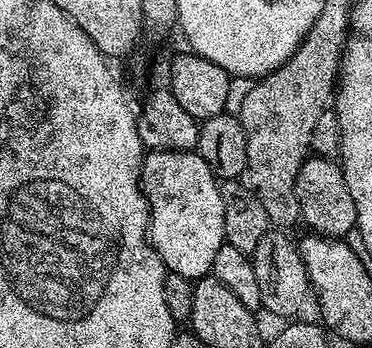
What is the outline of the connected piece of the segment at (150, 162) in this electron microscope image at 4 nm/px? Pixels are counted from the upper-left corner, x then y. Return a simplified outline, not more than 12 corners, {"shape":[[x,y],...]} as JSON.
{"shape":[[146,151],[147,235],[194,282],[226,243],[224,198],[196,151]]}

